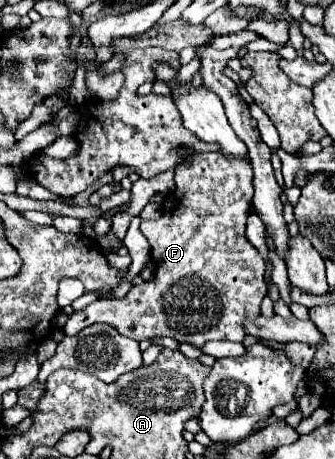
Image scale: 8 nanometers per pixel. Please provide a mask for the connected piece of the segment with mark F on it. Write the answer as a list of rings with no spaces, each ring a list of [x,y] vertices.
[[[220,152],[196,154],[190,162],[176,166],[176,190],[166,198],[160,220],[144,220],[142,234],[152,246],[154,278],[132,290],[122,300],[94,300],[86,308],[74,312],[62,328],[66,336],[78,334],[92,324],[108,324],[120,334],[134,340],[148,340],[154,336],[168,336],[178,342],[188,342],[200,348],[208,340],[244,340],[244,318],[256,318],[260,302],[268,294],[264,282],[266,264],[260,252],[246,238],[246,220],[252,210],[252,168],[246,160],[226,160]]]

